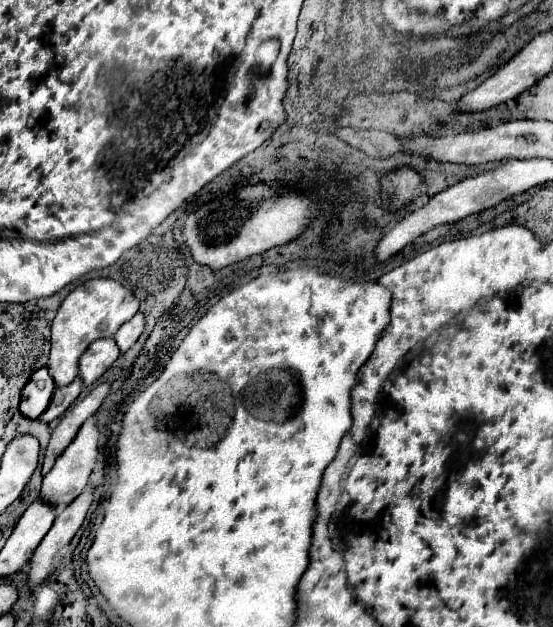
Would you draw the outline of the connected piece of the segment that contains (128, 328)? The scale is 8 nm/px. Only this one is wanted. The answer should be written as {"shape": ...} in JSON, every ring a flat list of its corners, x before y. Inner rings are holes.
{"shape":[[138,312,138,314,136,314,134,318,130,318,124,326,120,326,120,330,118,330,116,336,114,336,120,352,126,352,126,350,142,336,144,328,146,328,146,320,144,320,144,314,142,314,142,312]]}

